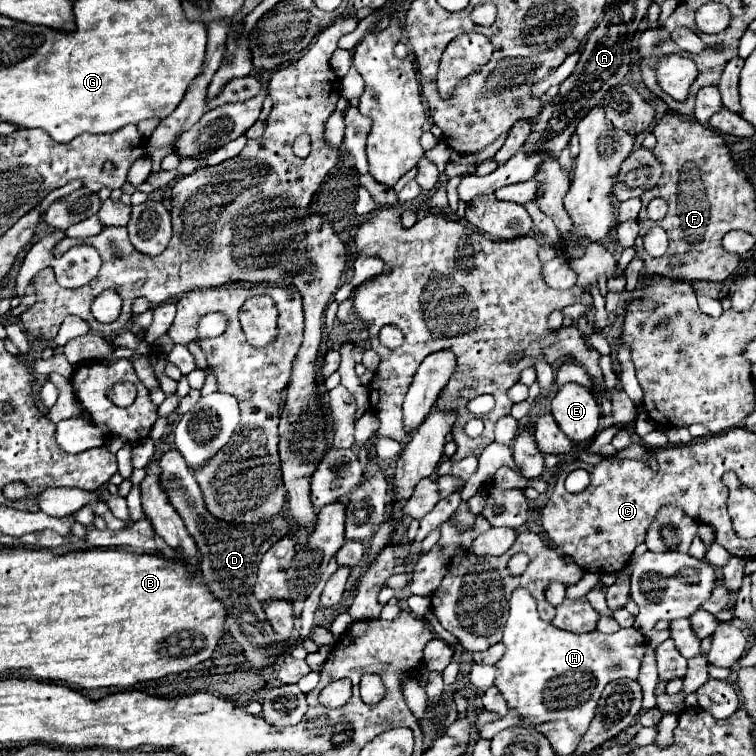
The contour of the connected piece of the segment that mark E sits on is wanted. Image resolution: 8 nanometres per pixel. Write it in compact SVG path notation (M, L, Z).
M566 383L552 397L552 415L572 441L590 441L598 431L600 405L588 387Z

